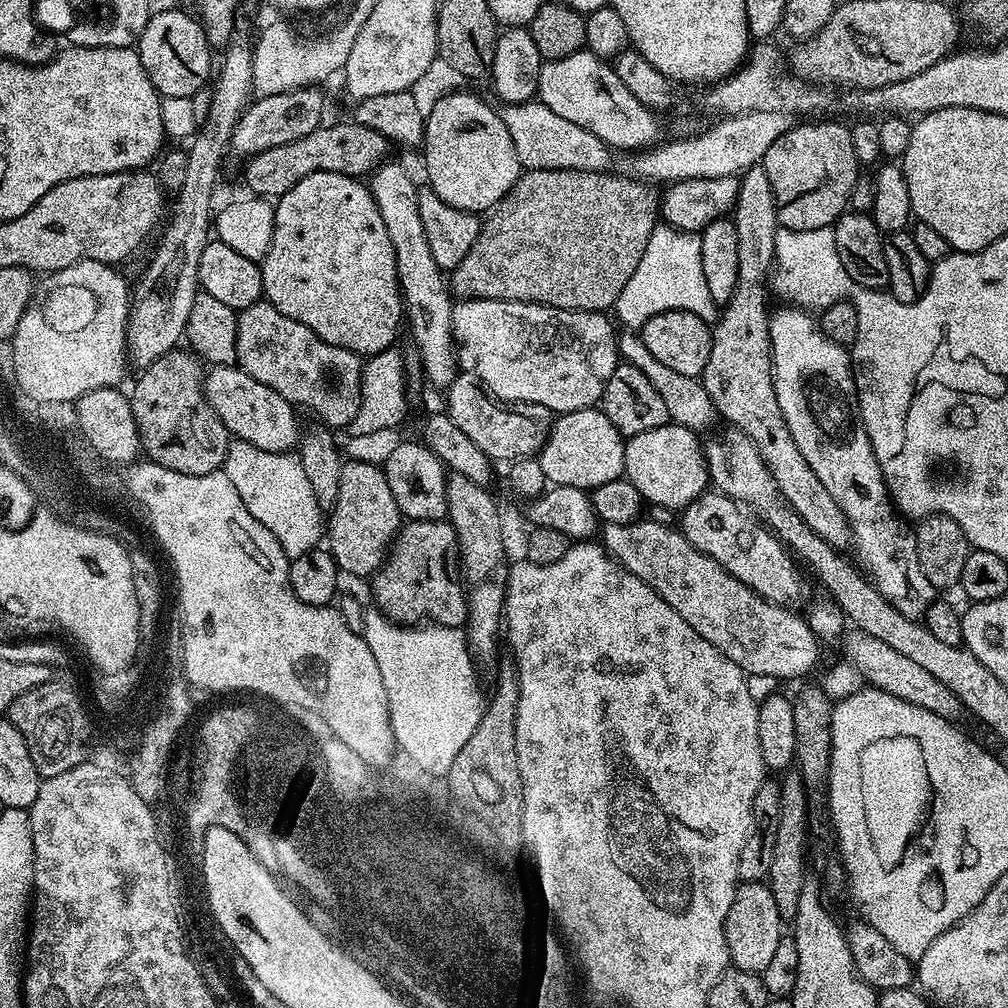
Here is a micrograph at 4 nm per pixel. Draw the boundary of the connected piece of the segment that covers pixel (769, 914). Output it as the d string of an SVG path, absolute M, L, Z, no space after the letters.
M741 883L737 887L734 902L730 906L730 914L726 914L724 927L731 967L763 974L772 955L776 953L782 935L780 927L782 927L782 921L778 914L778 906L774 903L774 894L770 894L767 883Z

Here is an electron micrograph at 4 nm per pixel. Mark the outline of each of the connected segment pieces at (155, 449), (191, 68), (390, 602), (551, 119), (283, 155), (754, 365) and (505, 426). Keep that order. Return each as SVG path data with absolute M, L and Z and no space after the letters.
M180 351L159 356L139 373L130 391L140 446L151 463L160 464L166 470L195 476L218 472L224 467L230 434L204 397L201 361L191 351Z
M164 8L153 11L151 18L146 22L146 30L142 30L138 41L138 51L140 53L140 61L146 70L146 74L150 78L150 82L156 87L161 97L168 98L173 96L174 99L180 100L191 98L205 87L204 83L209 80L214 72L214 64L212 68L212 52L213 45L208 43L208 35L204 32L204 25L195 15L191 16L188 12L183 12L180 8Z
M447 519L408 520L396 533L388 555L377 572L372 573L372 600L377 609L397 622L431 622L445 624L448 628L460 628L468 623L468 597L459 579L452 580L448 567L454 564L456 531Z
M539 102L504 104L499 114L502 122L506 122L506 130L510 130L521 169L606 172L613 167L613 149L590 134L590 130L582 130L582 126L574 126L574 122L566 118L558 118L550 106Z
M355 122L348 124L332 124L315 128L306 138L298 138L298 142L286 142L286 146L274 146L270 150L262 150L256 156L247 157L244 168L244 180L248 183L247 190L253 197L279 198L289 192L302 178L306 178L315 172L337 172L347 176L364 178L373 170L380 167L387 159L390 142L378 130L370 130L366 126Z
M762 166L747 168L739 177L740 189L736 207L730 219L738 230L738 286L723 305L720 321L712 328L710 358L706 362L702 379L710 402L714 402L716 415L725 425L736 428L758 450L766 462L778 490L786 502L831 548L844 550L853 543L852 525L846 514L830 498L830 490L822 486L818 474L810 470L810 462L802 458L790 426L778 406L772 377L772 343L770 342L770 273L776 258L776 203L770 178Z
M463 370L457 371L455 378L446 389L446 395L448 395L446 415L454 422L454 426L458 426L458 430L462 430L462 434L470 437L470 442L474 442L474 446L478 446L478 450L485 452L489 460L513 462L524 457L535 457L544 448L554 419L554 414L546 406L538 406L534 402L498 398L480 383L477 376Z

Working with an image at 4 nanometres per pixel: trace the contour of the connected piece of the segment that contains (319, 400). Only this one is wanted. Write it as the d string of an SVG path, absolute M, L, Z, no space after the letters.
M261 299L257 304L251 304L249 308L239 309L237 315L237 346L236 346L236 364L246 374L250 374L250 378L258 378L258 382L262 382L262 386L270 386L270 390L274 390L278 394L282 394L282 398L289 400L297 409L312 408L312 412L317 416L321 425L327 426L332 430L338 428L347 429L352 419L358 414L360 406L360 384L362 360L355 352L346 350L342 346L334 346L330 342L326 342L322 338L318 338L318 334L314 334L314 330L310 330L310 326L302 326L302 322L294 322L294 318L286 318L286 314L282 314L275 306L269 304L267 300Z

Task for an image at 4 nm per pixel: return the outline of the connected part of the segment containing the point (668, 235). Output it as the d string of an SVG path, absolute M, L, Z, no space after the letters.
M660 222L650 234L650 242L646 242L642 259L638 261L634 274L630 274L630 282L626 282L622 294L618 294L614 313L625 329L639 330L647 320L654 318L654 314L669 310L696 312L696 303L707 305L709 301L710 290L706 286L706 277L702 275L699 235Z

